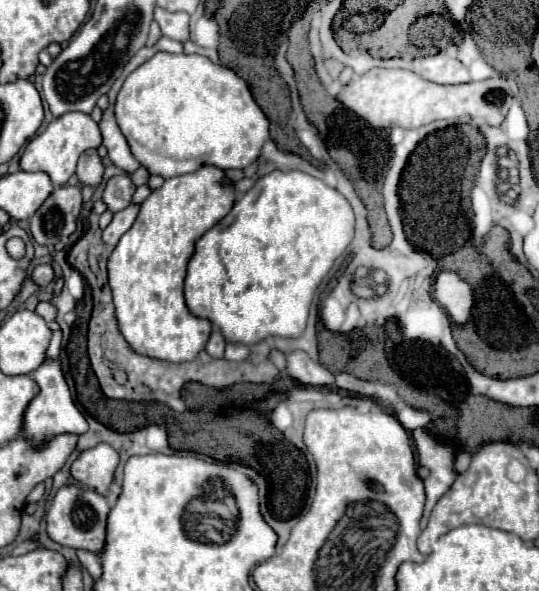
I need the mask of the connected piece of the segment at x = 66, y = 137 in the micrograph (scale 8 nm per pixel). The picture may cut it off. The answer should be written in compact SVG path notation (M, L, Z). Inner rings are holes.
M69 112L69 114L55 118L47 126L45 132L41 132L29 140L29 144L25 146L25 150L21 154L19 168L25 172L45 172L51 178L53 186L63 186L73 176L75 166L77 166L77 158L85 150L97 148L99 144L101 144L101 132L99 132L97 122L93 122L93 118L89 114Z

